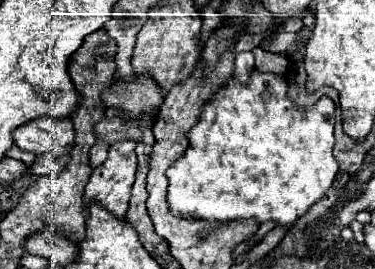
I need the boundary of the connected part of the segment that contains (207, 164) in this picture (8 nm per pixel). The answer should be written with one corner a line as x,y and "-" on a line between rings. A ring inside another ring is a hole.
252,70
250,72
250,80
246,84
236,82
236,78
232,76
230,82
226,82
226,86
222,86
222,90
218,90
218,94
214,94
214,98
210,98
210,106
206,106
206,112
202,112
202,118
190,128
188,138
188,148
186,152
174,160
174,164
166,170
166,178
168,178
168,202
174,214
178,216
188,216
188,218
196,218
196,220
208,220
208,222
230,222
236,218
256,218
258,222
266,222
266,220
276,220
278,224
292,224
298,220
298,216
306,214
306,210
318,202
318,198
324,196
324,192
330,188
330,184
336,178
338,172
338,162
332,156
332,146
334,146
334,102
326,96
322,96
312,108
308,110
300,110
298,106
294,106
288,98
288,84
282,76
278,74
268,74
268,72
260,72
260,70

